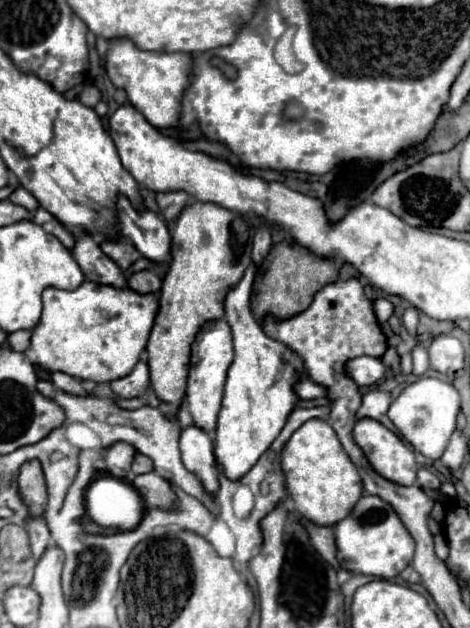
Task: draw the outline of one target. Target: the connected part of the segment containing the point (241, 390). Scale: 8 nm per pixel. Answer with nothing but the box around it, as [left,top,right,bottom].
[216,263,304,481]

